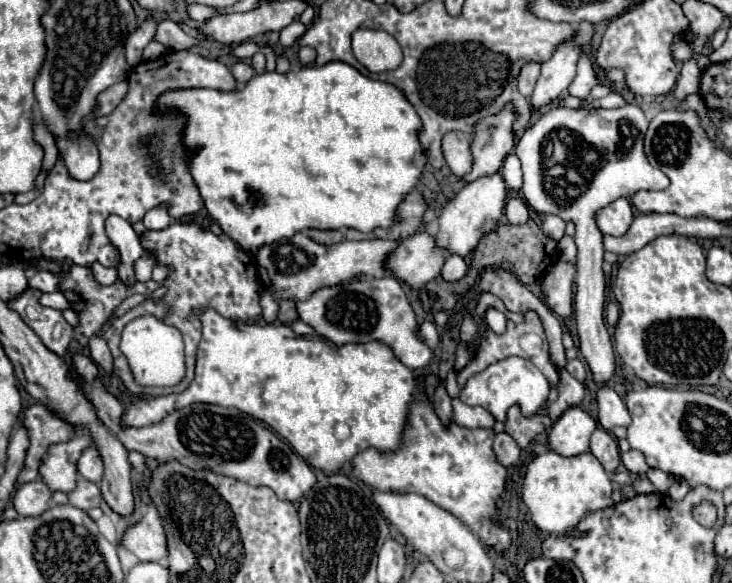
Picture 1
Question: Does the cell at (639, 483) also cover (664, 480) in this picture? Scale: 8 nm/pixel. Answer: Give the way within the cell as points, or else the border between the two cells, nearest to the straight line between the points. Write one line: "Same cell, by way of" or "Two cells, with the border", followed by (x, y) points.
Two cells, with the border (645, 476), (655, 486), (655, 489), (661, 493)

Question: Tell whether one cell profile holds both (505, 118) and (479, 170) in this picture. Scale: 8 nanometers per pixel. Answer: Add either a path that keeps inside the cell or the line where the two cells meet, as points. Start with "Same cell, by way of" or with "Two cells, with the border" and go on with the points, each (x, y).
Same cell, by way of (485, 158)

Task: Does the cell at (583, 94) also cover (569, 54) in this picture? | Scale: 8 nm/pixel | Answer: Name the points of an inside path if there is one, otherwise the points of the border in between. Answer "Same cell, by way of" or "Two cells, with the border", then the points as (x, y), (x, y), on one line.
Two cells, with the border (567, 95), (568, 88), (576, 75), (579, 55), (590, 44)

